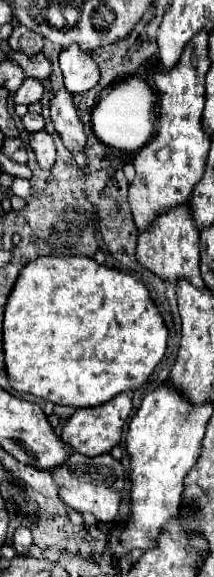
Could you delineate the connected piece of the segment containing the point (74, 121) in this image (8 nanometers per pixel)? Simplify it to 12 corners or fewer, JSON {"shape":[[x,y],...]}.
{"shape":[[67,90],[51,94],[49,114],[63,144],[81,152],[85,132]]}

